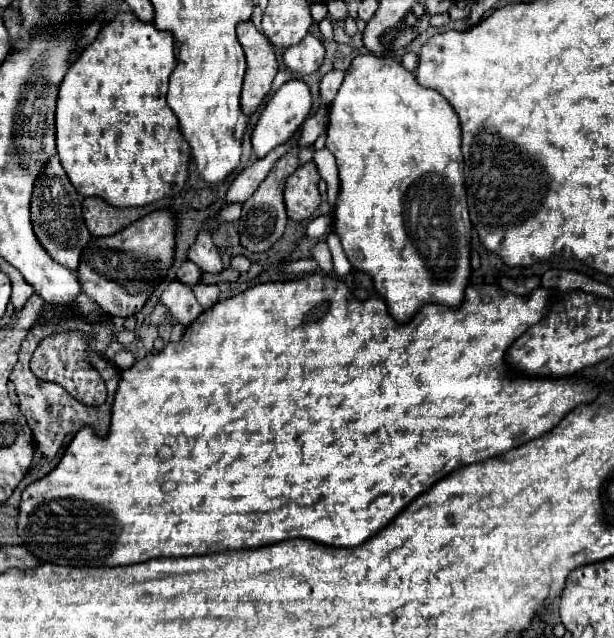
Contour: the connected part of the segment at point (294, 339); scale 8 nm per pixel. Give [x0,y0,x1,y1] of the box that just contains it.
[16,273,598,567]

